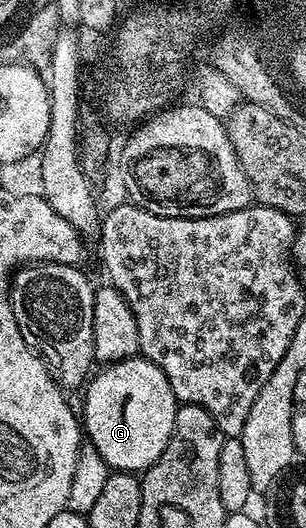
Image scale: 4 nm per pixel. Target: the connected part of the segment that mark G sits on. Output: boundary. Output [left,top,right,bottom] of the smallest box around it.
[84,357,179,473]

